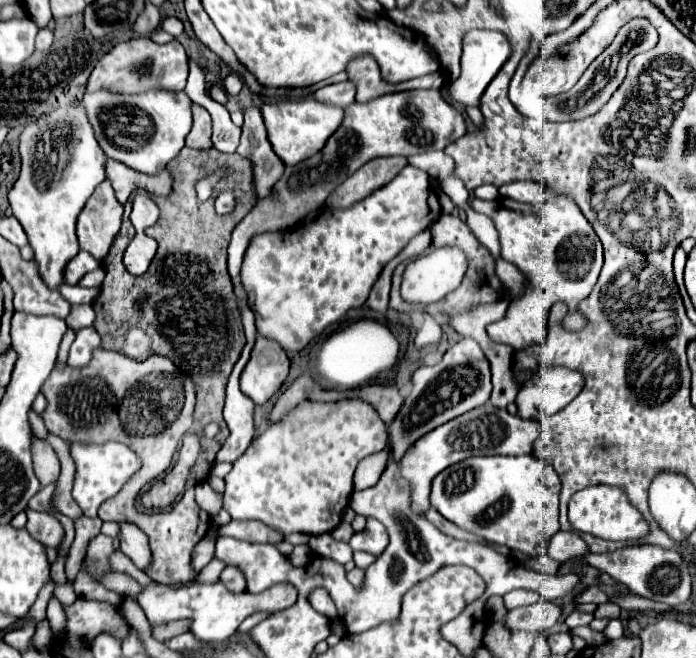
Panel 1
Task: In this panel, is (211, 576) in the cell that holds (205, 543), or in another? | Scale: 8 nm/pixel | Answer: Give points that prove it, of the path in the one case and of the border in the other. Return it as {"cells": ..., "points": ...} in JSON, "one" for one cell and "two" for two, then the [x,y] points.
{"cells":"two","points":[[197,573],[200,573],[200,571],[205,566],[207,566],[215,557]]}

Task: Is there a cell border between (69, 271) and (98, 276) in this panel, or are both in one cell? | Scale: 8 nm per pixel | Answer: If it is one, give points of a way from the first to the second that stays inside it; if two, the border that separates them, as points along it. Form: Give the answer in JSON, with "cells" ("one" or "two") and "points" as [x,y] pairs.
{"cells":"two","points":[[78,285],[78,282],[88,272],[91,272],[92,270],[96,270],[96,268],[101,267]]}

